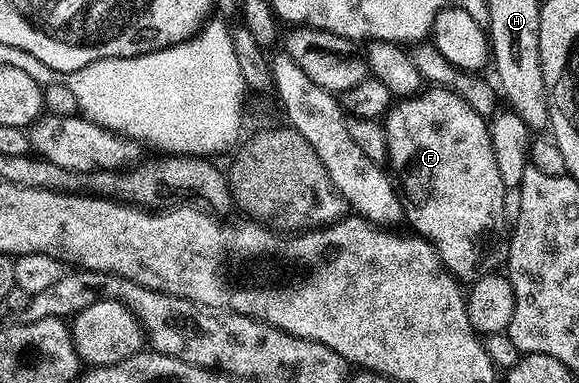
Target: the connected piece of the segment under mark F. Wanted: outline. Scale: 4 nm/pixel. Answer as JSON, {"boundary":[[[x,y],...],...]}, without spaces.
{"boundary":[[[430,87],[417,95],[399,100],[385,114],[384,130],[386,132],[386,161],[388,162],[389,172],[396,182],[397,188],[401,190],[402,212],[405,224],[411,225],[413,232],[417,236],[425,237],[433,244],[434,250],[442,261],[444,268],[450,272],[459,282],[473,283],[486,273],[493,273],[505,262],[506,247],[508,244],[508,224],[504,217],[504,195],[506,188],[500,179],[500,170],[496,168],[496,155],[492,155],[492,139],[490,138],[490,126],[487,118],[481,117],[479,110],[475,106],[468,104],[463,97],[456,95],[451,89],[445,87]]]}

